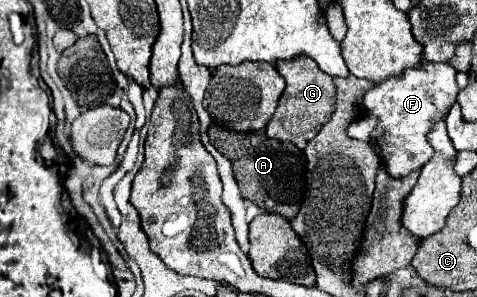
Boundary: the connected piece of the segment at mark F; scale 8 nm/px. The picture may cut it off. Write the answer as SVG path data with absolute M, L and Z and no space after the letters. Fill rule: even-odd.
M420 62L414 68L406 68L402 76L386 78L374 84L364 94L364 108L370 116L376 116L378 124L370 134L370 144L380 156L386 172L392 178L404 178L414 170L420 170L434 154L426 134L438 120L448 116L448 108L456 102L458 94L456 70L450 64Z

